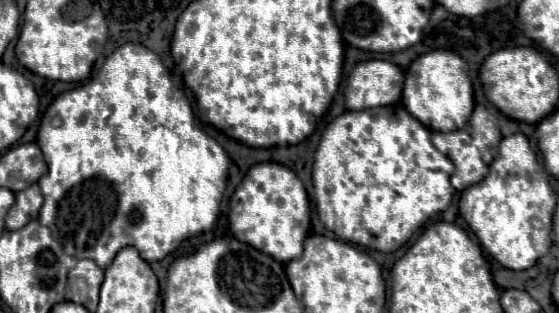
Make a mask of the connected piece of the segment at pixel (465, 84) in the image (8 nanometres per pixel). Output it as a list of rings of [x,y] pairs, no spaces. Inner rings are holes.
[[[433,50],[433,52],[427,52],[427,54],[419,56],[407,68],[405,88],[403,88],[403,104],[405,104],[405,108],[423,126],[427,126],[433,132],[451,132],[451,130],[463,128],[465,122],[469,120],[471,112],[473,112],[473,88],[471,88],[471,80],[467,76],[467,72],[469,72],[467,62],[459,54],[455,54],[451,50]]]

